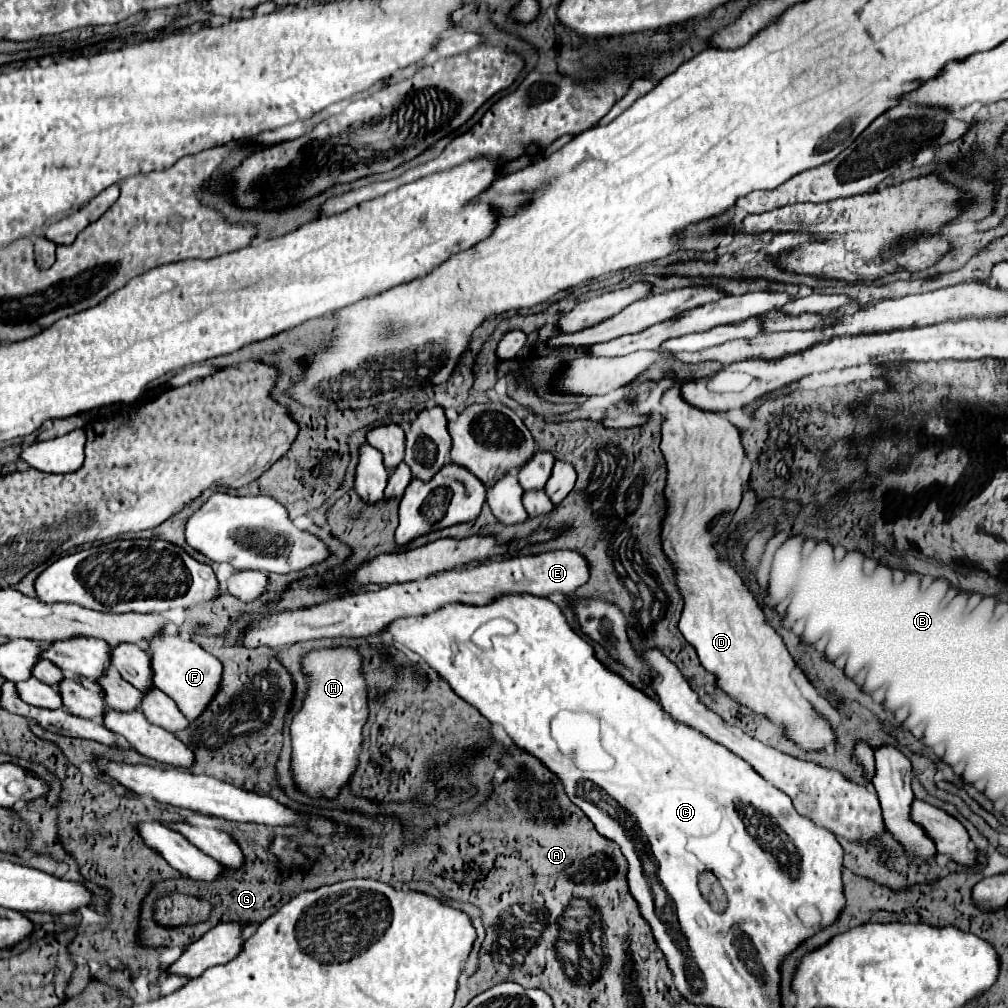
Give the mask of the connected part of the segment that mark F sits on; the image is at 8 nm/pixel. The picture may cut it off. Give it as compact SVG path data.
M155 635L147 639L147 647L151 653L151 671L155 687L169 695L187 719L197 719L211 703L213 695L219 691L223 673L221 663L205 649L201 649L199 643L185 641L181 635Z

